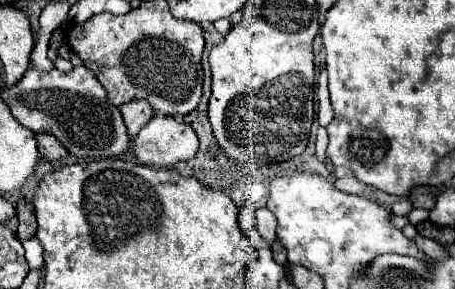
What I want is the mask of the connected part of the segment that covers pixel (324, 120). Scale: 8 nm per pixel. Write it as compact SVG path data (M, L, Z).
M322 68L320 78L318 78L318 122L320 126L328 126L334 118L334 110L330 104L330 94L328 94L328 78L326 78L326 70Z

